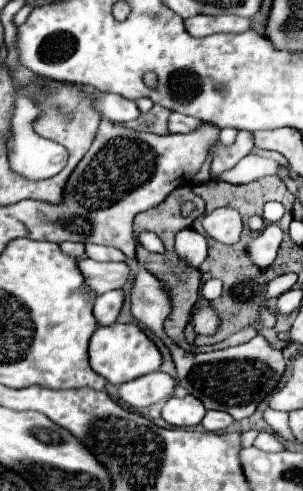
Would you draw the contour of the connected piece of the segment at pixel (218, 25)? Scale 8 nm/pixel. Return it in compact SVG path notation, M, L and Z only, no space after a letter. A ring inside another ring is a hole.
M193 16L185 20L185 30L191 36L207 36L215 32L247 32L253 30L253 24L241 16Z

